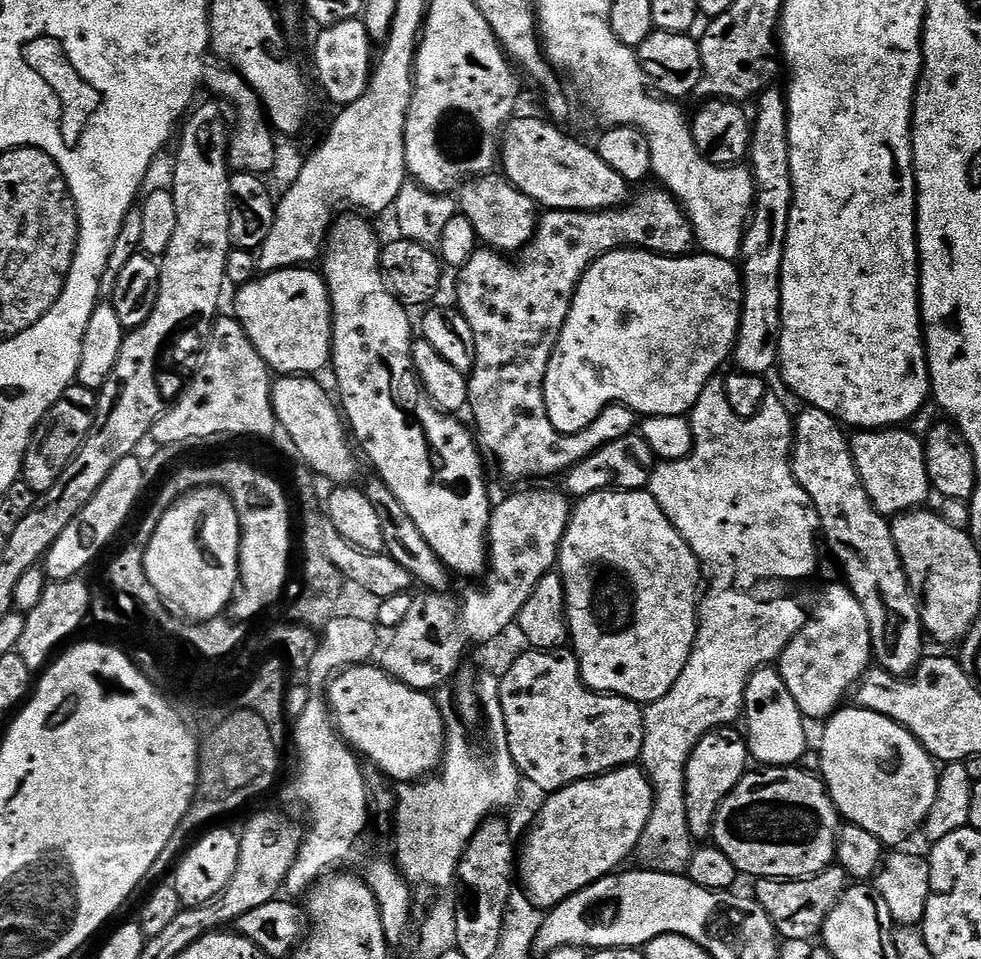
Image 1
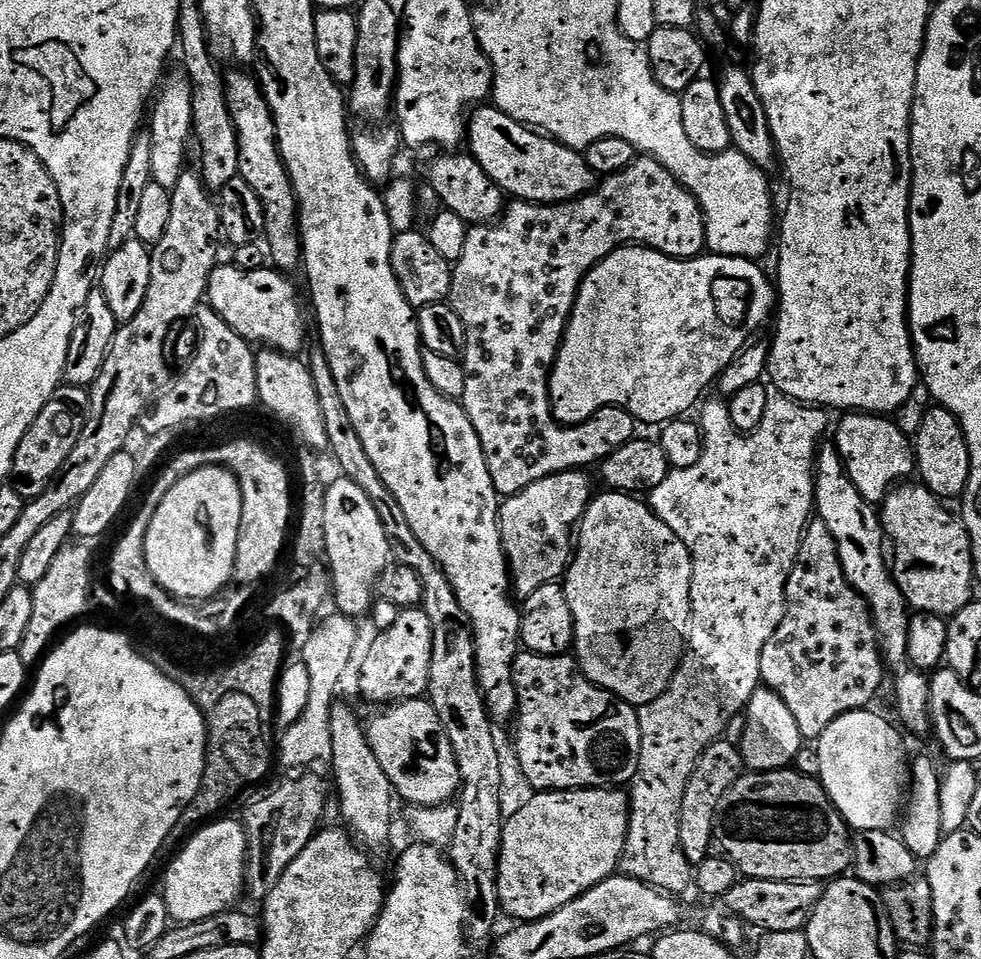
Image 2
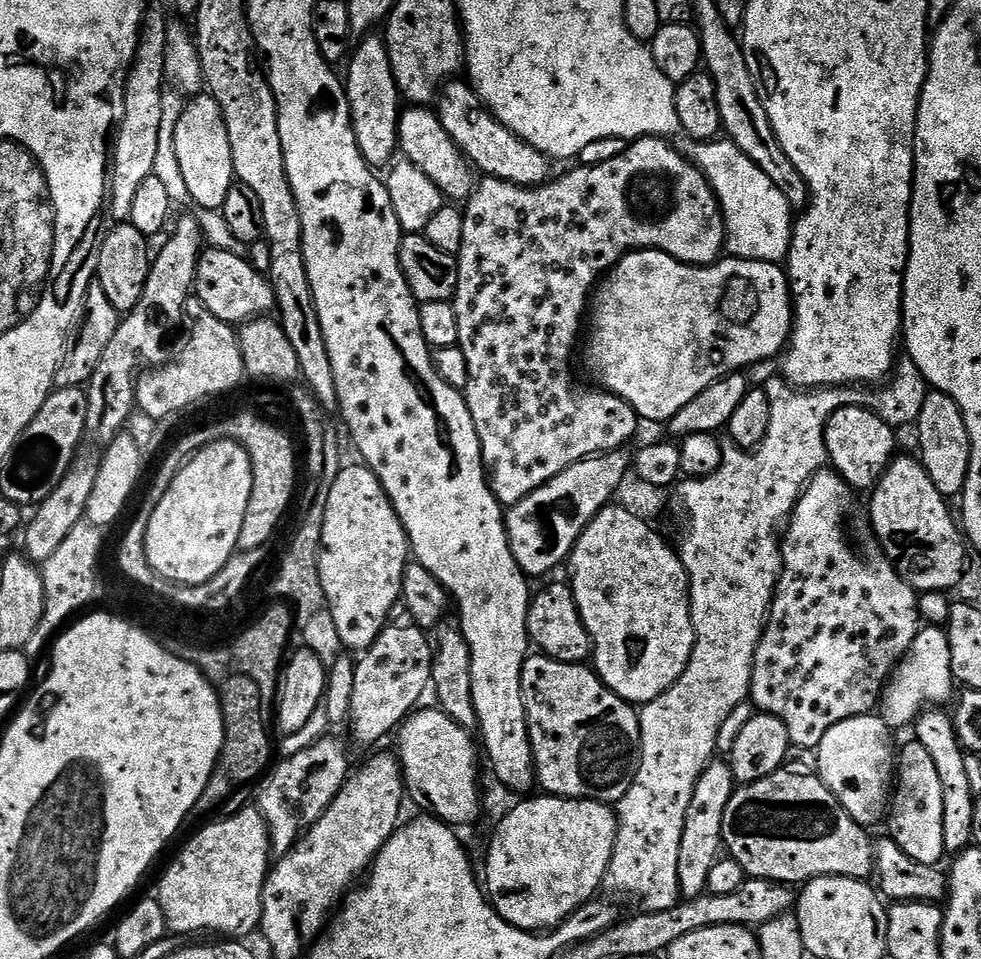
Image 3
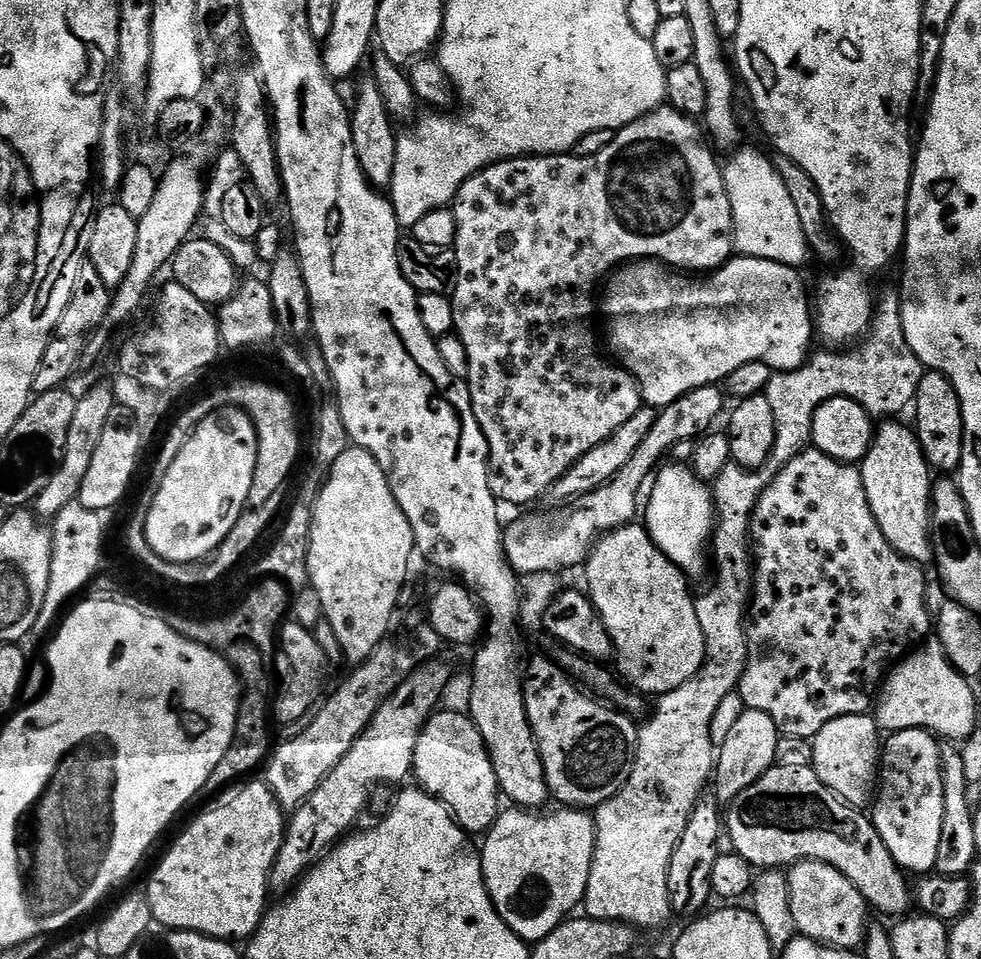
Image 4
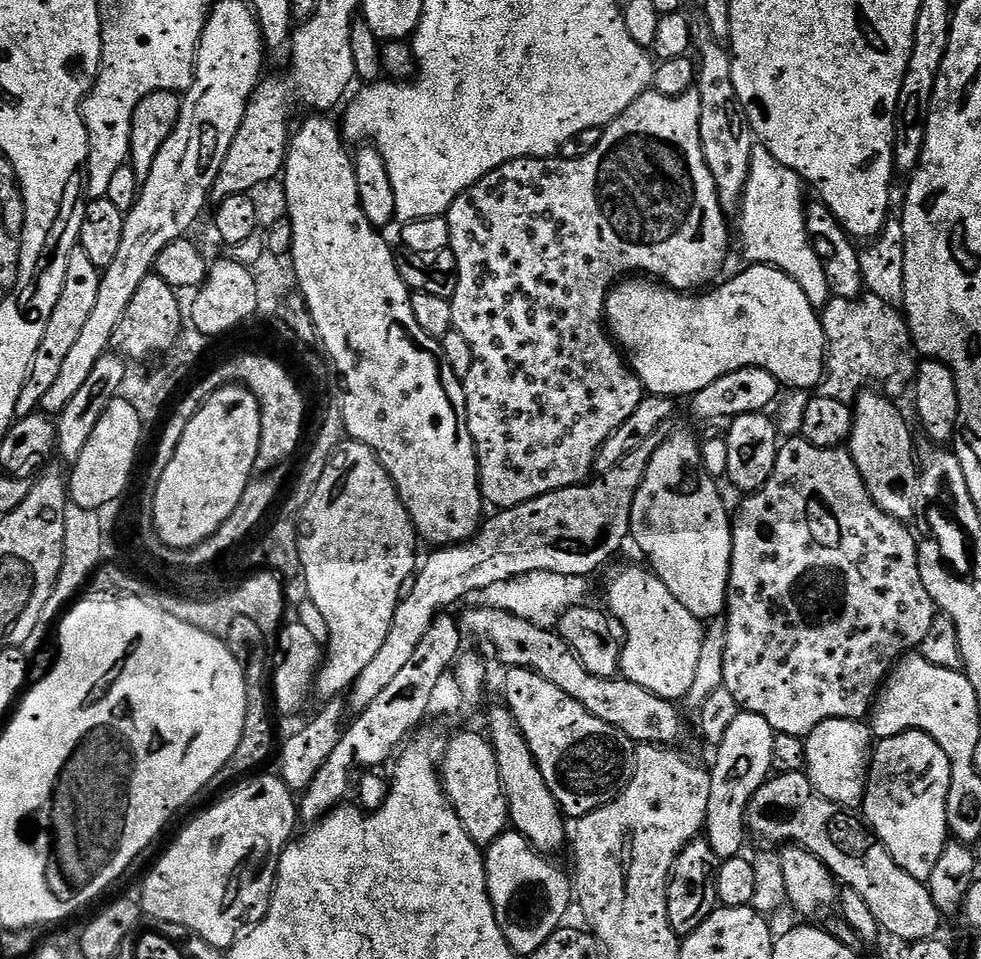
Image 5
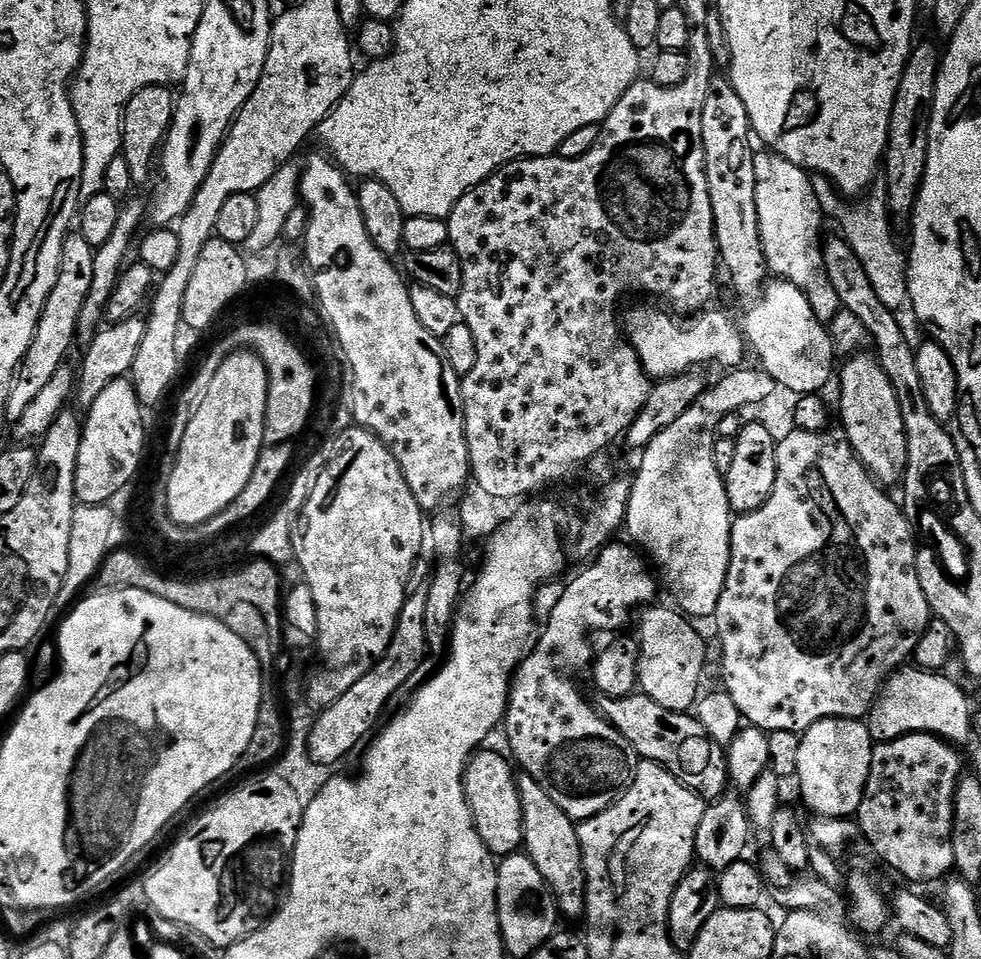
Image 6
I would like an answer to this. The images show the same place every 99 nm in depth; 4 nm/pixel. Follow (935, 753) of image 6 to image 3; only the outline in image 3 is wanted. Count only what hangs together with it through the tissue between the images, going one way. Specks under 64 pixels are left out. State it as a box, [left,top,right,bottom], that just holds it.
[886,742,945,866]

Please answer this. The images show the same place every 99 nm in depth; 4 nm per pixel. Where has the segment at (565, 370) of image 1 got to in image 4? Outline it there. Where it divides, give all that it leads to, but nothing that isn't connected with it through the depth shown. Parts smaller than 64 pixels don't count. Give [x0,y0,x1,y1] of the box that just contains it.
[602,255,814,410]

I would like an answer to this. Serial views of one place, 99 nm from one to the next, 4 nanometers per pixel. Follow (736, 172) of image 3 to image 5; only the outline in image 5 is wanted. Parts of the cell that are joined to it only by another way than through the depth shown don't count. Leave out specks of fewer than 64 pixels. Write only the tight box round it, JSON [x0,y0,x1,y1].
[738,146,832,310]

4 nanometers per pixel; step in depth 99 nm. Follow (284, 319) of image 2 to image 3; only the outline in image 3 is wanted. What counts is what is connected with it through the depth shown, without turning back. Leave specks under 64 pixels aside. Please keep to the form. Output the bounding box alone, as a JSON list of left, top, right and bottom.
[194,247,276,324]

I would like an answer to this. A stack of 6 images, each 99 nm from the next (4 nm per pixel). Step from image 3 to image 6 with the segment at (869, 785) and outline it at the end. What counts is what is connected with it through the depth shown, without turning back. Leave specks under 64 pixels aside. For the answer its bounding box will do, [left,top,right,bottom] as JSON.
[795,716,874,818]

